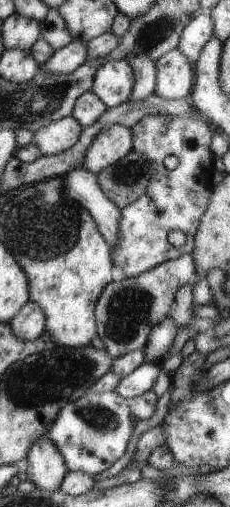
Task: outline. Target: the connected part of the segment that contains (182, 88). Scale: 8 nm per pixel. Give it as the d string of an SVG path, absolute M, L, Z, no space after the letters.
M179 48L170 49L156 61L154 93L168 100L185 99L193 89L194 64Z

